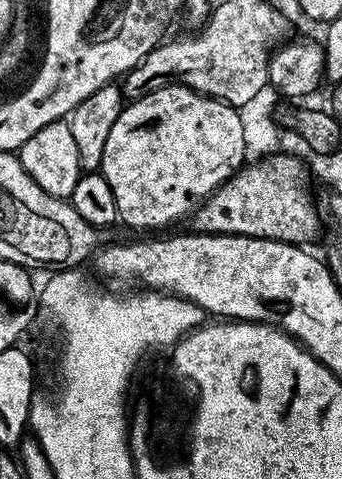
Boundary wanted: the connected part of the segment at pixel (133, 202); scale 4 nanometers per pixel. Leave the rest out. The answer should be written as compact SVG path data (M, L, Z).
M163 86L146 96L129 101L124 111L114 120L114 128L110 128L110 136L106 136L106 152L102 152L99 173L103 174L106 184L110 184L110 192L114 192L114 204L119 221L133 226L136 230L152 230L155 226L168 226L179 218L187 219L196 207L209 198L224 181L232 177L241 166L245 165L243 152L242 125L239 120L239 109L227 106L216 98L194 92L185 86Z

